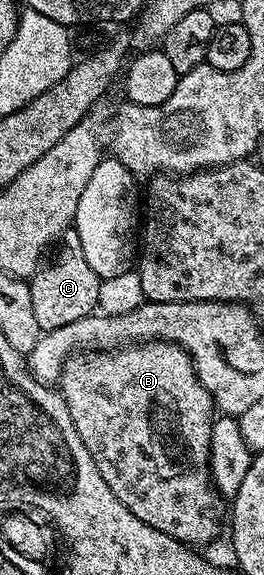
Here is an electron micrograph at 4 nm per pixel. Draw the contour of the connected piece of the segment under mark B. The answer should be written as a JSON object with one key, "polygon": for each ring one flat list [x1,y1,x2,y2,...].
{"polygon":[[139,342,121,347,116,350,103,350,101,352,78,352,66,359,62,366,62,374,57,380,60,393,66,407,68,416,72,416,72,424,76,424,76,432,80,432,80,440,84,440,84,448,88,448,88,456,96,460,96,468,100,468,100,476,104,476,104,484,112,488,116,500,132,512,144,524,164,532,168,536,175,538,177,542,185,542,191,548,203,548,218,534,218,529,222,526,222,505,223,499,217,490,210,476,210,441,212,440,212,428,216,417,216,407,214,401,210,399,210,394,202,387,200,380,194,371,194,362,190,359,190,353,175,342]]}

